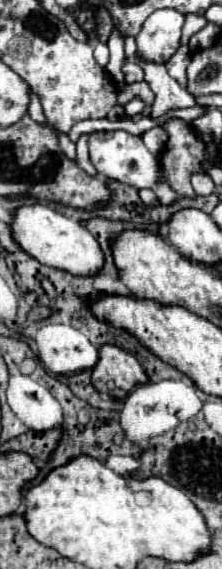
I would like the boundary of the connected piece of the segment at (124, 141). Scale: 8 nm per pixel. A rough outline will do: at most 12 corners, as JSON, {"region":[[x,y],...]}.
{"region":[[124,130],[88,134],[98,174],[150,188],[162,204],[178,194],[158,156]]}

